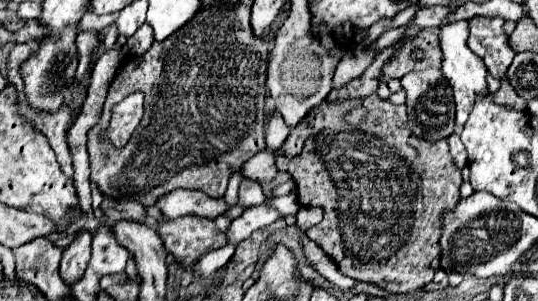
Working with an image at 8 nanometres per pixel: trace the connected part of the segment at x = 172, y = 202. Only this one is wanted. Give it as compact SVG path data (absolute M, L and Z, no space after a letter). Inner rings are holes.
M175 189L157 201L165 219L177 219L183 215L199 215L205 219L217 219L225 215L229 205L223 199L211 199L199 191Z

